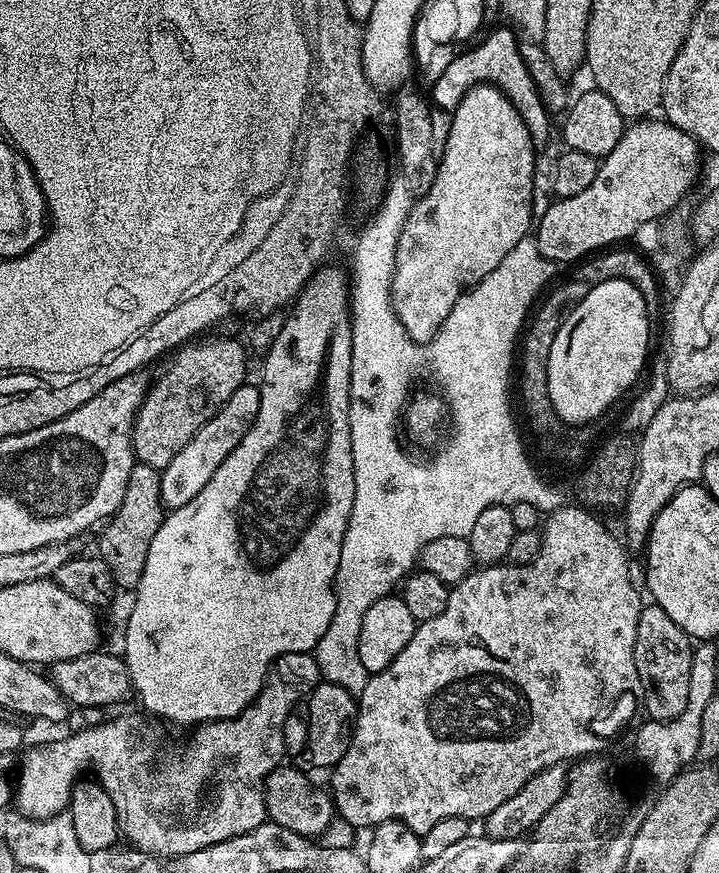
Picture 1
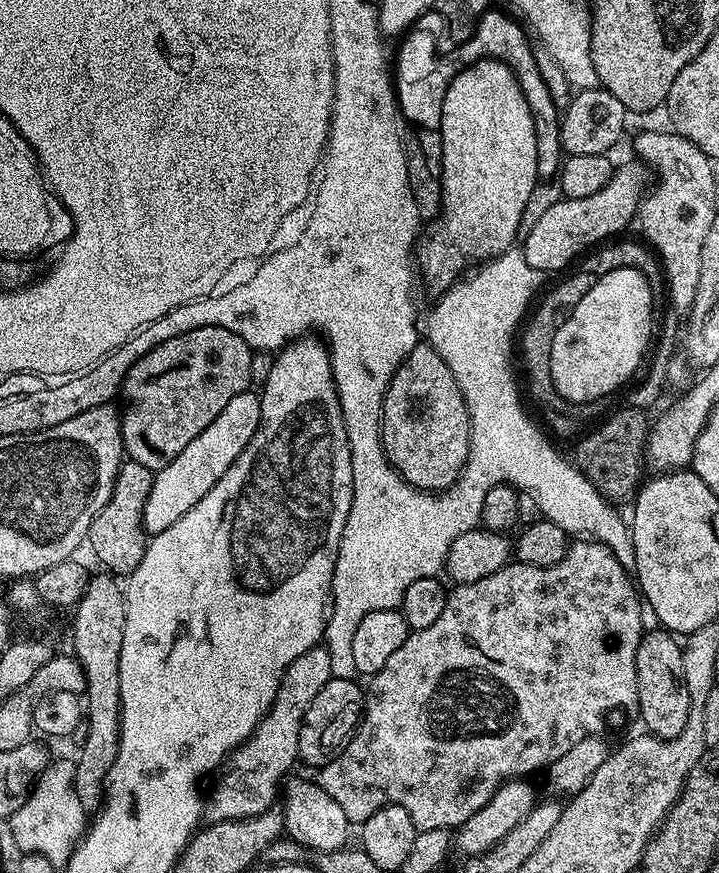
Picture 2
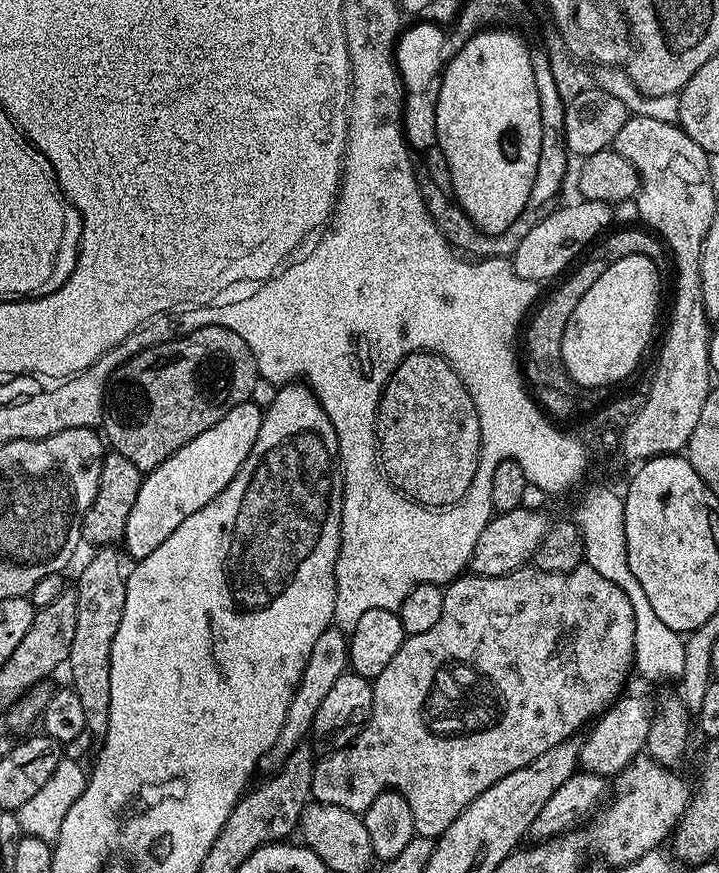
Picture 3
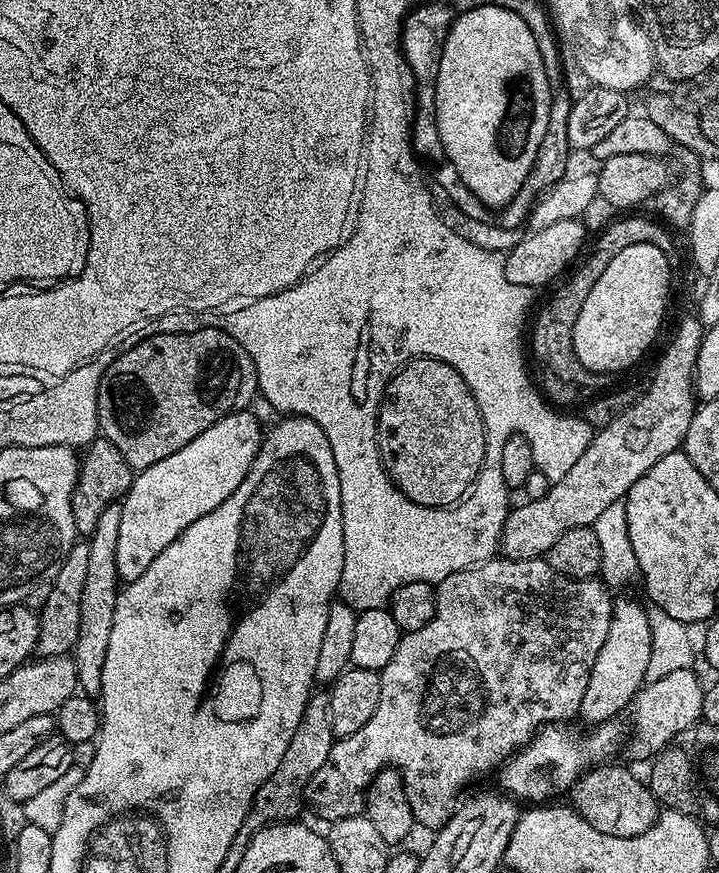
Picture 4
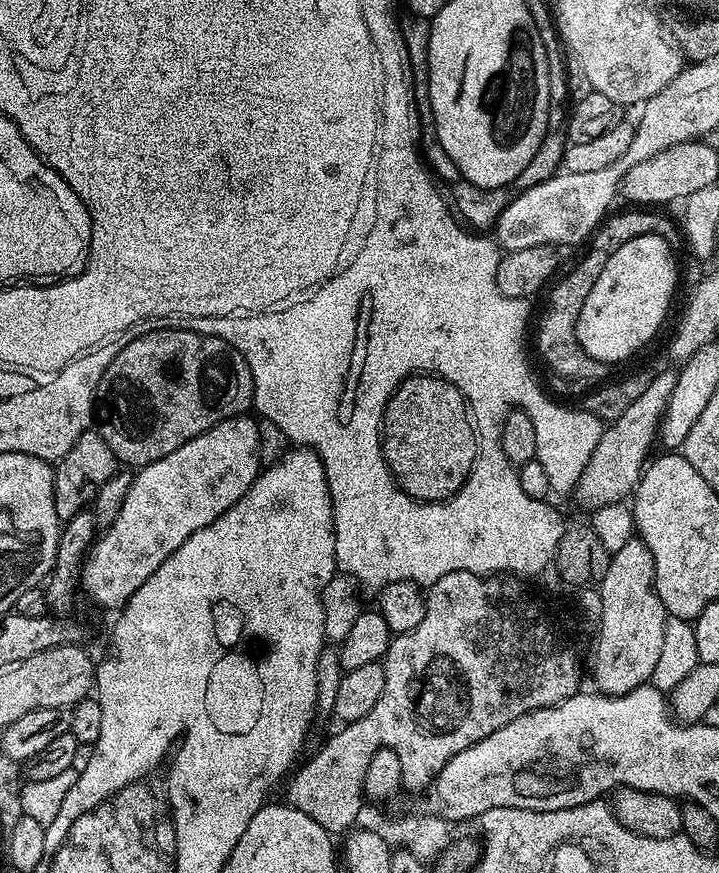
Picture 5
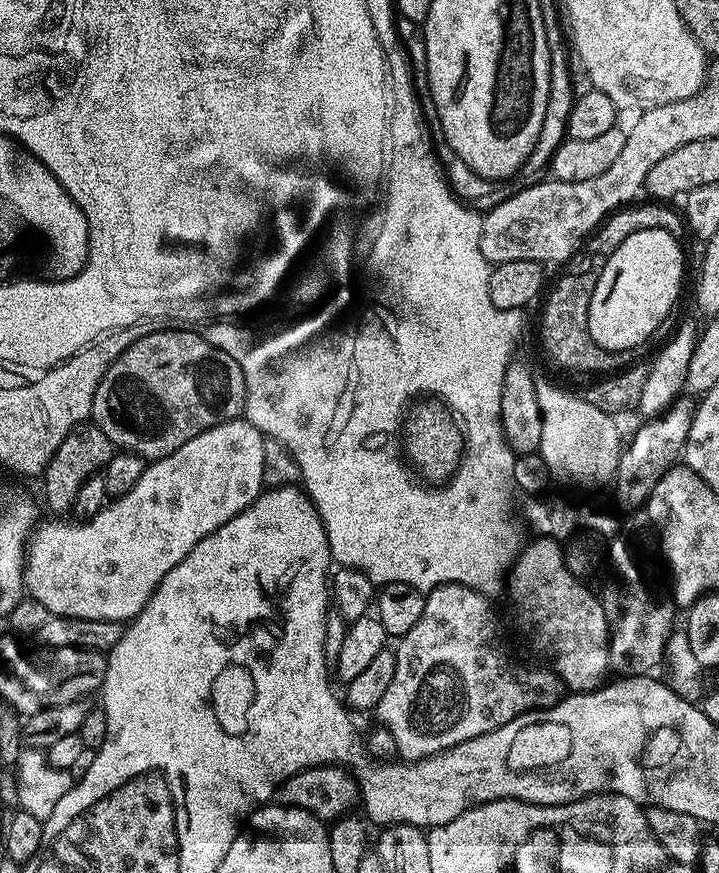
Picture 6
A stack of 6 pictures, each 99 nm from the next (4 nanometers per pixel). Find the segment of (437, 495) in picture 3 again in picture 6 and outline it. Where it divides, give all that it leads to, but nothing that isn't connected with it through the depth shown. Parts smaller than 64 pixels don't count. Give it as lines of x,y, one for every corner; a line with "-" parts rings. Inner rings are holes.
435,398
417,401
414,411
407,417
402,450
413,471
429,485
442,486
451,479
464,451
464,435
459,421
447,407

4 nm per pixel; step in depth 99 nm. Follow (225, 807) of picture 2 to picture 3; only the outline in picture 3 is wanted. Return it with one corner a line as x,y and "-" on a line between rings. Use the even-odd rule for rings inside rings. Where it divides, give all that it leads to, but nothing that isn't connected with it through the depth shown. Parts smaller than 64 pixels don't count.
335,626
326,629
318,637
318,642
314,642
314,650
310,650
310,662
302,674
299,686
296,687
294,698
286,710
286,722
282,726
271,752
266,757
267,763
270,762
273,766
281,765
309,735
314,722
314,714
318,714
318,706
322,706
327,692
334,687
334,682
338,682
338,678
342,678
342,674
348,667
348,636

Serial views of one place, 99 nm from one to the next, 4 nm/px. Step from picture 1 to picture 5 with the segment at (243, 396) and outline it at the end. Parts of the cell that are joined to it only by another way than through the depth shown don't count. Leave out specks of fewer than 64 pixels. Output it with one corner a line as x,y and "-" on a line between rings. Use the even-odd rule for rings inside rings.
251,415
231,416
229,420
210,426
206,434
190,438
186,446
178,446
174,454
158,458
158,462
139,469
132,477
130,494
118,510
118,518
97,535
84,557
79,587
96,604
119,610
202,526
210,526
238,498
250,490
262,471
257,421

